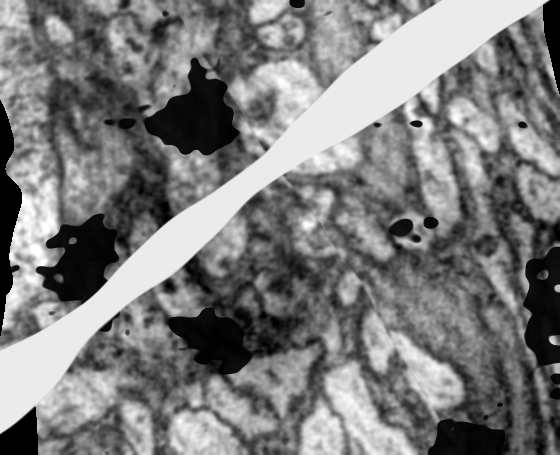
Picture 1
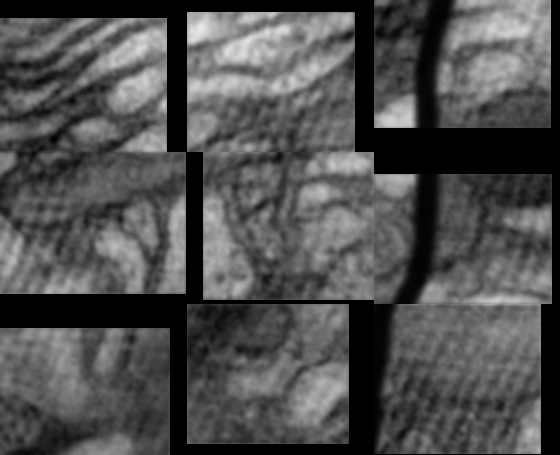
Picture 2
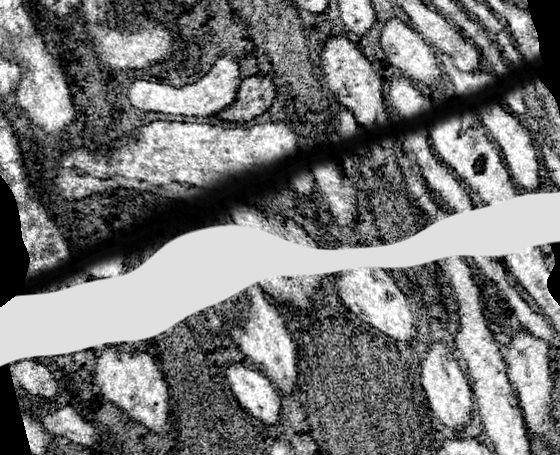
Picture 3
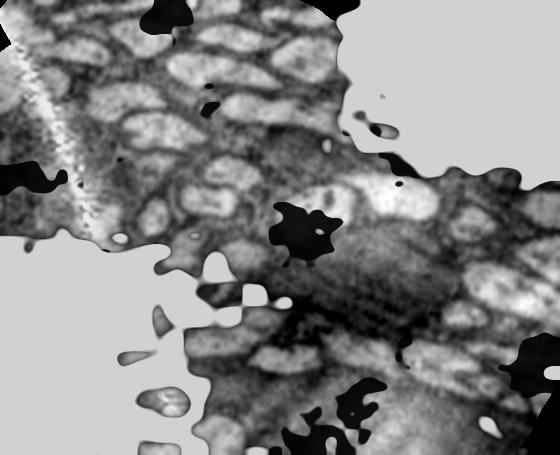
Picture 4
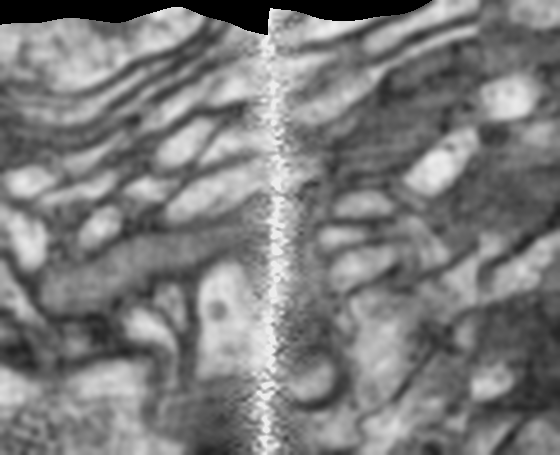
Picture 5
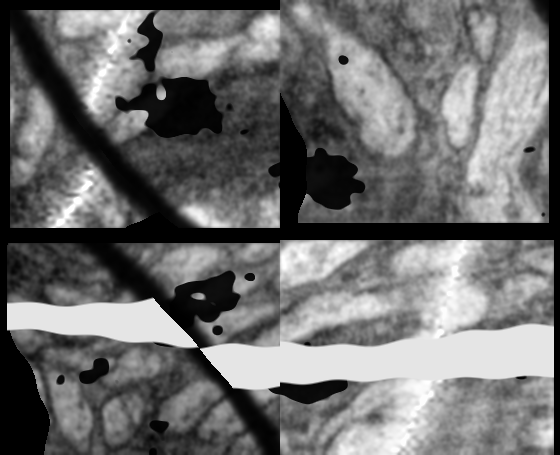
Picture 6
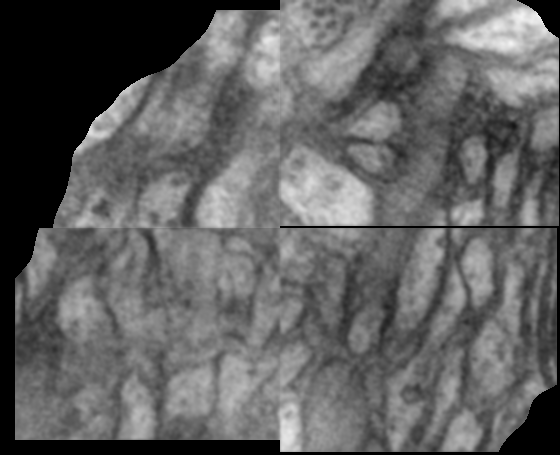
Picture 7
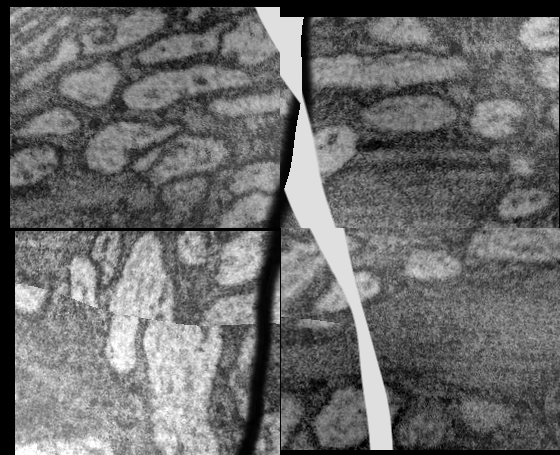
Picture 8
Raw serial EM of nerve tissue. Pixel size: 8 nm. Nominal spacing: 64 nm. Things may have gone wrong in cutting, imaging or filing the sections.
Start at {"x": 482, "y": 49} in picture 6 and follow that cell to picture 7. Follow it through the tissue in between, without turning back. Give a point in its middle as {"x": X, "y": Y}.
{"x": 377, "y": 159}

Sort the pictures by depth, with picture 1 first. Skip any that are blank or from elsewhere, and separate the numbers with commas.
1, 7, 5, 2, 3, 8, 4, 6

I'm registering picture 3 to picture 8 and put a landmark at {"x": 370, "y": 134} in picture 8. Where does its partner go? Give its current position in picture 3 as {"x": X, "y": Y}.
{"x": 404, "y": 334}

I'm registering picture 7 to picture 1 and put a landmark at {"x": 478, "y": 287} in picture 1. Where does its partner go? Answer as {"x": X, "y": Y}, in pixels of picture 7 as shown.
{"x": 381, "y": 426}

